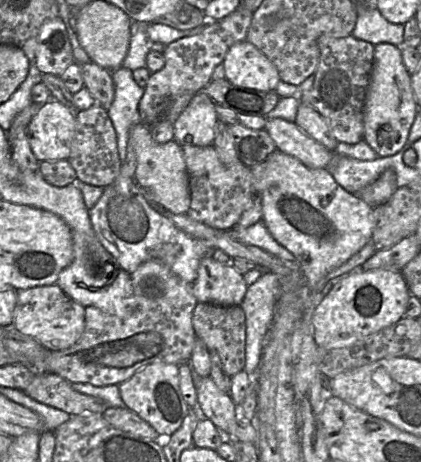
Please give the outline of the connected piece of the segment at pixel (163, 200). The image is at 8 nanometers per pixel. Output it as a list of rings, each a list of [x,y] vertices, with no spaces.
[[[139,123],[131,127],[129,144],[132,144],[137,157],[134,181],[144,188],[151,200],[160,209],[175,214],[186,214],[191,204],[189,176],[181,145],[175,140],[160,144],[153,140],[150,126]]]

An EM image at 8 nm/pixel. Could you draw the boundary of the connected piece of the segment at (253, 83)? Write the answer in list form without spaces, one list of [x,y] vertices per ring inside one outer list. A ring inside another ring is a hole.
[[[247,40],[232,45],[223,61],[225,78],[236,86],[255,90],[275,90],[280,82],[277,68]]]

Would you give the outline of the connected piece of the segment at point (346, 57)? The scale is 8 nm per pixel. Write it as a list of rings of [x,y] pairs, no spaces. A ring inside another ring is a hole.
[[[322,34],[317,42],[320,57],[313,86],[297,98],[318,111],[337,141],[357,144],[364,140],[364,104],[373,69],[375,45],[352,35],[336,38]]]

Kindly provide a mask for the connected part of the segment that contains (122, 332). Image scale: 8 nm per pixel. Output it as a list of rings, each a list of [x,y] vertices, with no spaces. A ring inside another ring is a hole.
[[[158,260],[142,263],[131,275],[133,307],[129,316],[116,316],[94,306],[85,307],[85,329],[81,338],[64,350],[45,350],[44,368],[71,383],[90,383],[94,386],[119,385],[143,367],[154,363],[187,363],[197,339],[193,323],[193,310],[198,303],[192,284],[179,278],[169,266]]]

